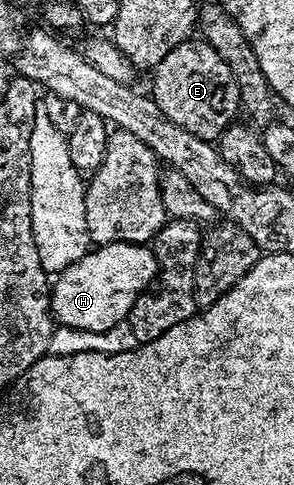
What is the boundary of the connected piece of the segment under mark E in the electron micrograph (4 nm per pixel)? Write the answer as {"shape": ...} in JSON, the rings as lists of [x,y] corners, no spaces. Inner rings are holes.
{"shape":[[[191,40],[172,48],[158,66],[153,67],[154,91],[152,97],[160,112],[180,124],[192,136],[200,136],[206,142],[217,143],[218,138],[240,114],[240,92],[236,76],[218,53],[201,40]]]}

